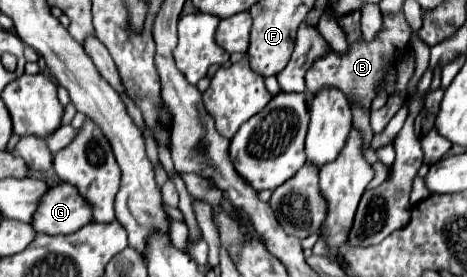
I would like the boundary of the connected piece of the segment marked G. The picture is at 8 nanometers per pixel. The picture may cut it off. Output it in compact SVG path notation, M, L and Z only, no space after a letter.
M60 183L56 187L50 187L50 191L42 197L32 219L32 227L38 233L68 235L92 221L92 207L80 199L76 187L70 183Z

